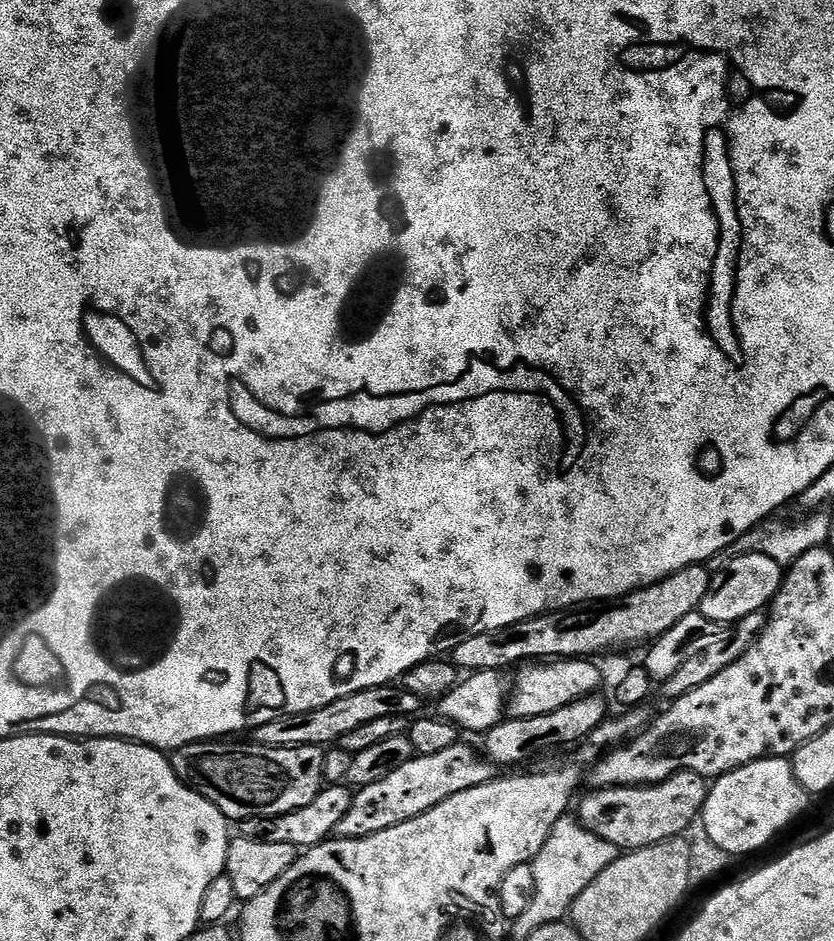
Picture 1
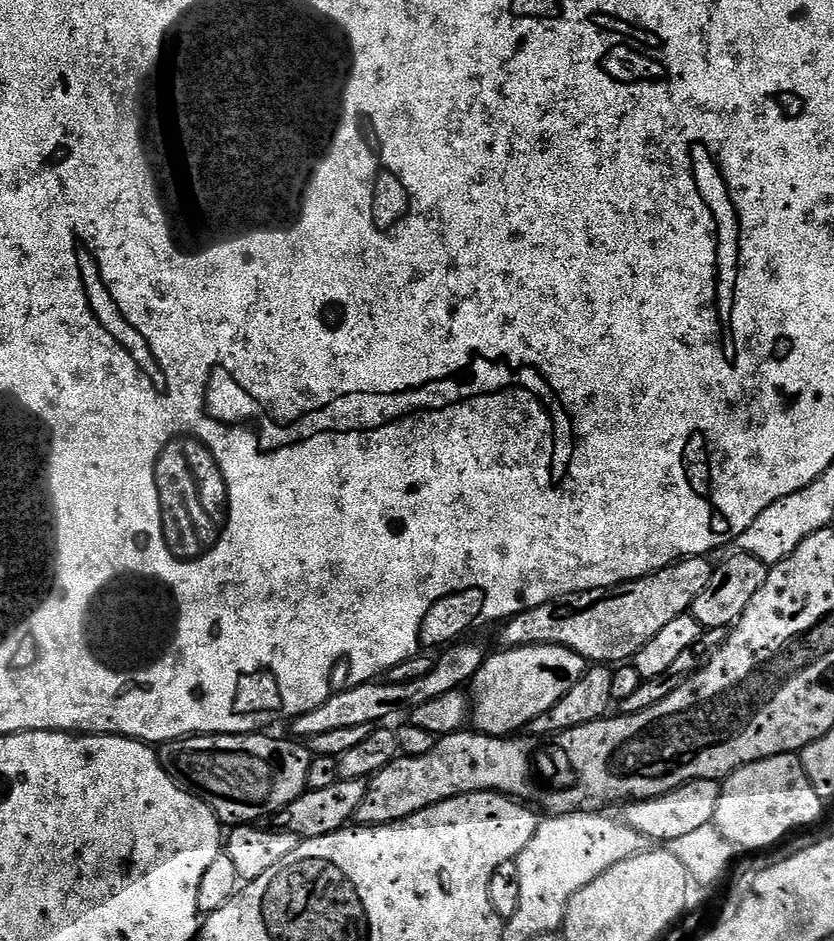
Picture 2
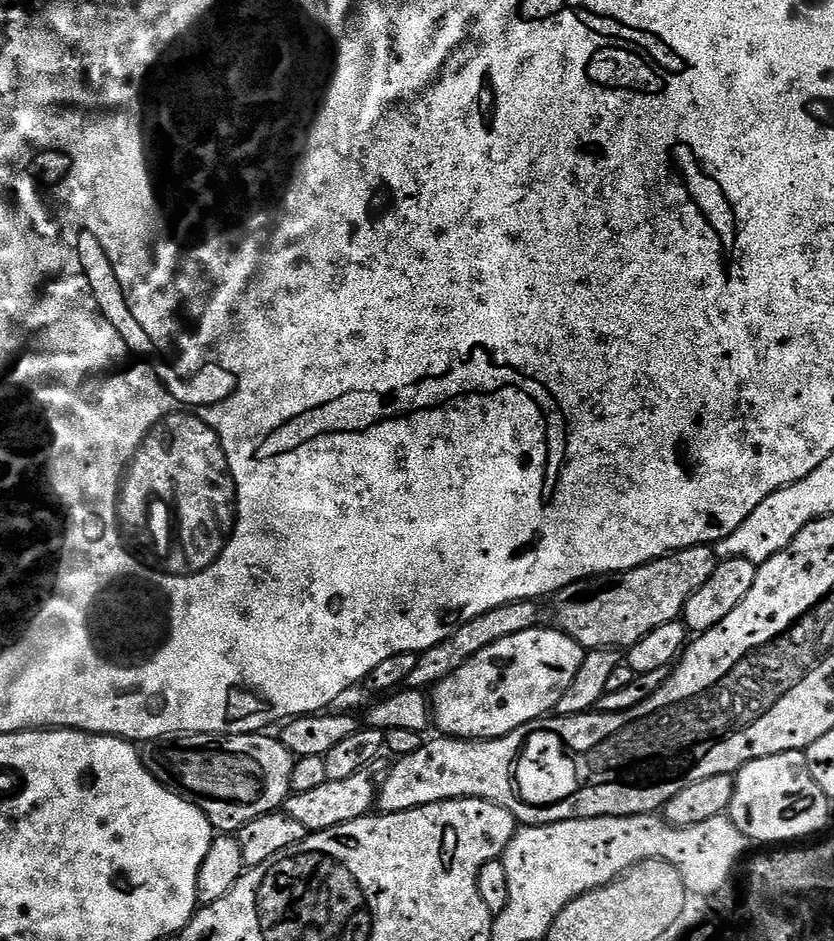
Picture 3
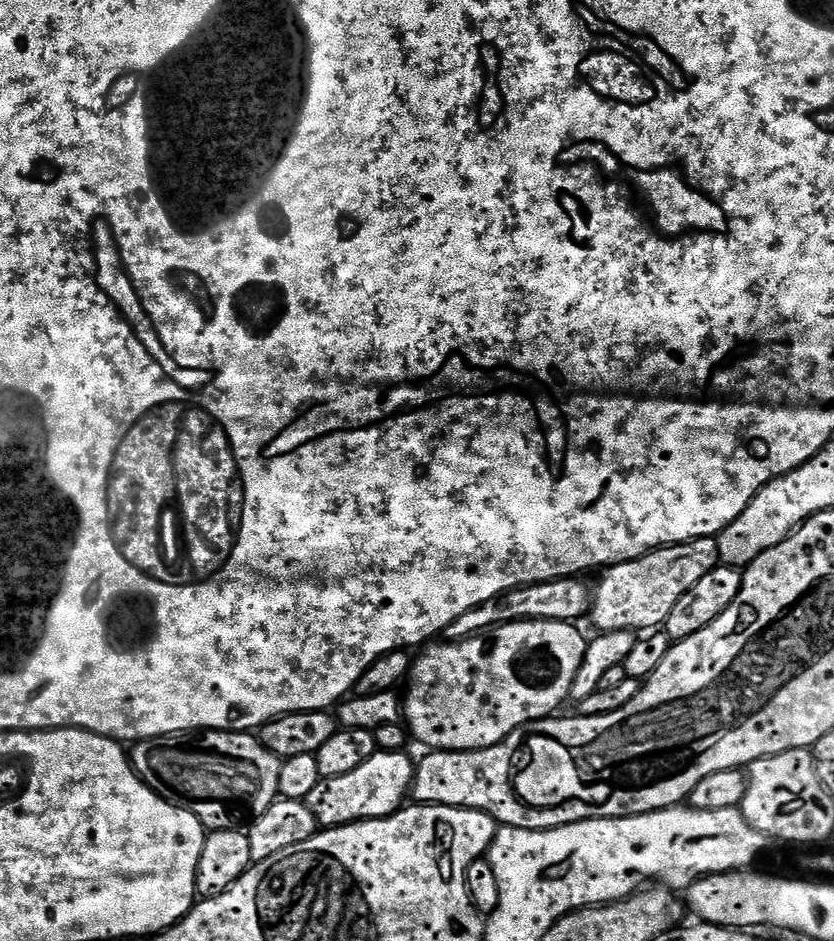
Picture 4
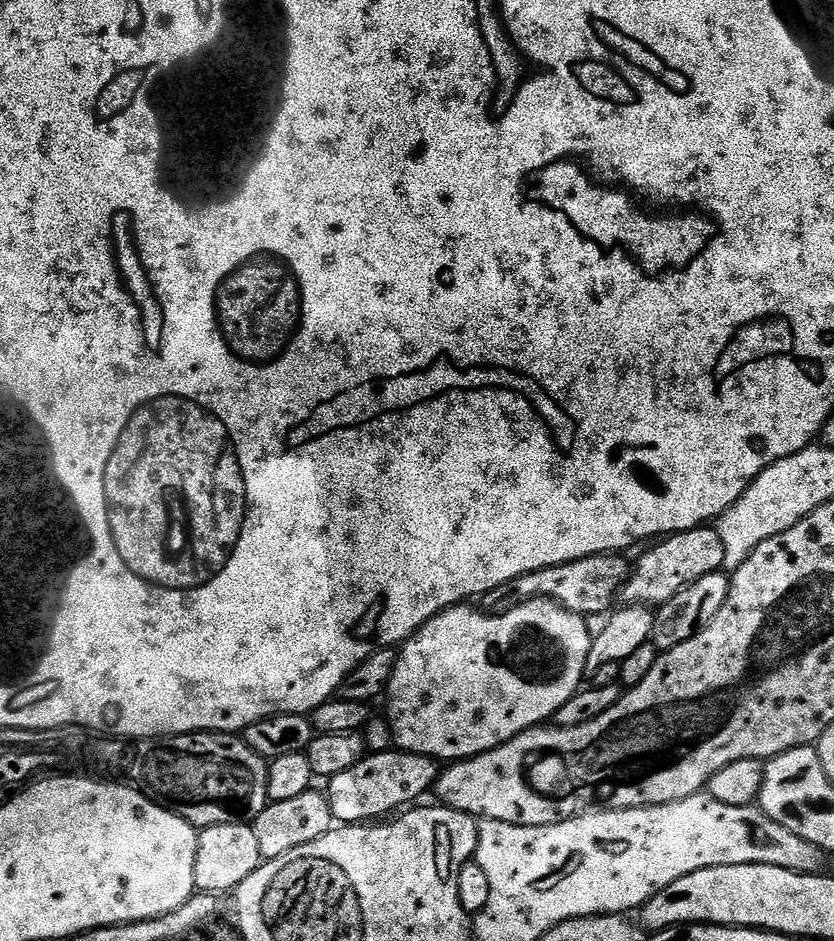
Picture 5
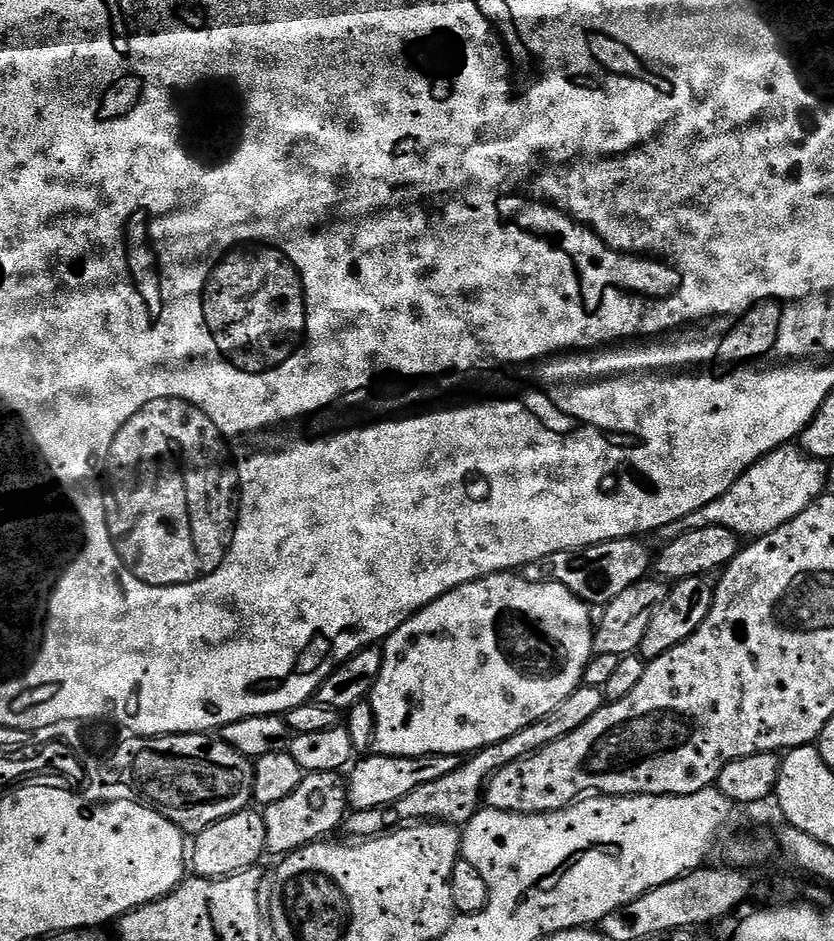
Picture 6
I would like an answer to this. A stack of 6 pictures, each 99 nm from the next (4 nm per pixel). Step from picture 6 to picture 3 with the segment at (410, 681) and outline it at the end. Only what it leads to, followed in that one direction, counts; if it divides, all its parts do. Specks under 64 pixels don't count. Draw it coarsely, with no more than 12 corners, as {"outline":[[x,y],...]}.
{"outline":[[559,628],[490,642],[430,692],[435,727],[497,740],[547,717],[586,652]]}

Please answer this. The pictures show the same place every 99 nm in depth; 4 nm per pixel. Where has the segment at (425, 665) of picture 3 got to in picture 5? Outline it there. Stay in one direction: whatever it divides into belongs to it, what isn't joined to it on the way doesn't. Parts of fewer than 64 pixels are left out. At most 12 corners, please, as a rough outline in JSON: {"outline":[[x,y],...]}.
{"outline":[[603,552],[487,592],[496,614],[552,600],[593,618],[617,603],[630,564]]}

